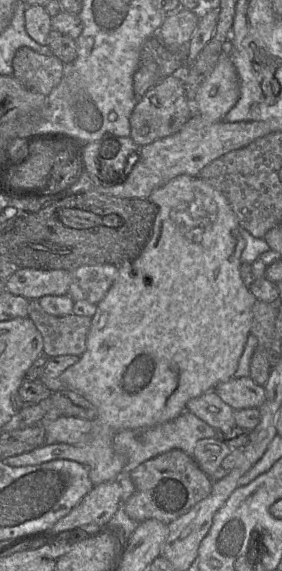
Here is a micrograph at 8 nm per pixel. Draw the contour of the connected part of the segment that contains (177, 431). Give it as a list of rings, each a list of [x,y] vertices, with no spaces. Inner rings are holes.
[[[188,410],[182,412],[173,420],[150,428],[138,428],[132,430],[127,429],[119,431],[114,436],[113,448],[117,453],[126,457],[126,464],[123,468],[123,471],[116,478],[119,484],[121,482],[120,485],[122,487],[122,500],[126,501],[134,493],[135,486],[129,474],[140,464],[172,449],[180,449],[187,455],[193,457],[196,443],[199,440],[215,437],[216,429],[211,427],[205,421],[201,420]]]

